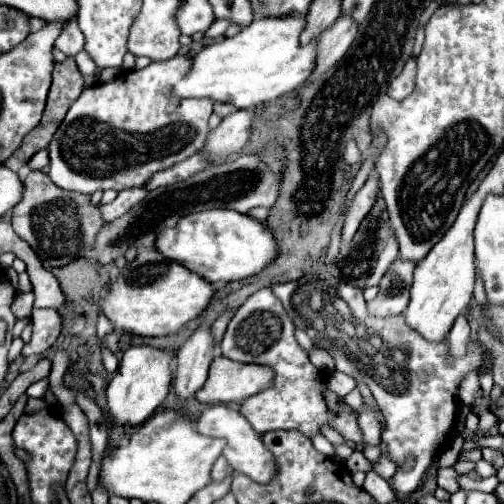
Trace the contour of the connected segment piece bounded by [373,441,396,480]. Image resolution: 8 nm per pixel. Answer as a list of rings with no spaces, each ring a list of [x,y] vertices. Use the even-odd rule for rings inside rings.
[[[385,442],[380,443],[382,451],[380,459],[374,463],[374,471],[386,480],[390,480],[396,472],[396,465],[389,459]]]

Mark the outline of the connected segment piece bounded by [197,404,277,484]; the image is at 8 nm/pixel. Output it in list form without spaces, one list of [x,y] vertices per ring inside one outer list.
[[[215,404],[209,406],[199,418],[197,418],[197,432],[205,434],[205,436],[213,436],[213,438],[223,438],[227,440],[225,452],[223,456],[227,458],[227,462],[231,464],[231,468],[239,474],[245,474],[253,480],[257,480],[259,484],[267,484],[277,468],[275,468],[275,460],[273,454],[265,448],[265,444],[261,442],[261,436],[257,436],[257,432],[251,428],[251,424],[245,420],[245,416],[241,416],[239,410],[229,408],[225,404]]]

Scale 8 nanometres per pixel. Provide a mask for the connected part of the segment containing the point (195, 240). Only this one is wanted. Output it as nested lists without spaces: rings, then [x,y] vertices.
[[[227,208],[185,216],[175,228],[165,228],[159,234],[157,250],[169,260],[181,260],[183,266],[191,268],[209,282],[233,282],[255,276],[279,256],[277,242],[261,220],[253,220],[249,214]]]

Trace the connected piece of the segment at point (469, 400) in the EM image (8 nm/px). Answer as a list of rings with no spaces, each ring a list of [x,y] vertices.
[[[476,372],[467,374],[459,386],[459,400],[461,403],[464,405],[473,406],[474,396],[480,388],[481,385],[478,374]]]

